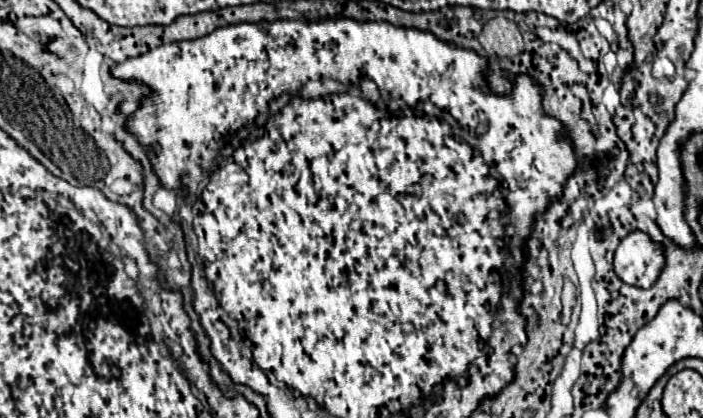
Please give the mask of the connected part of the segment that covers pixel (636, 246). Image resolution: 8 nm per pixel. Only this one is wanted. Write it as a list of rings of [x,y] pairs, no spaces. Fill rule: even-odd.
[[[629,233],[615,251],[615,273],[621,281],[635,287],[651,287],[663,267],[663,253],[645,233]]]

